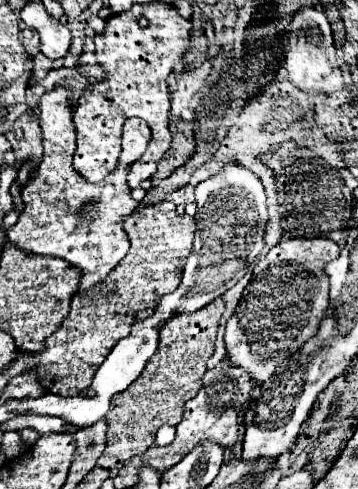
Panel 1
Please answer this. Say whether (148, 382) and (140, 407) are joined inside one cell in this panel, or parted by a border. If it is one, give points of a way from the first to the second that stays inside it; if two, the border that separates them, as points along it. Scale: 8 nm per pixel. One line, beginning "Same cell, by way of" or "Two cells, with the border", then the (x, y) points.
Same cell, by way of (144, 395)

